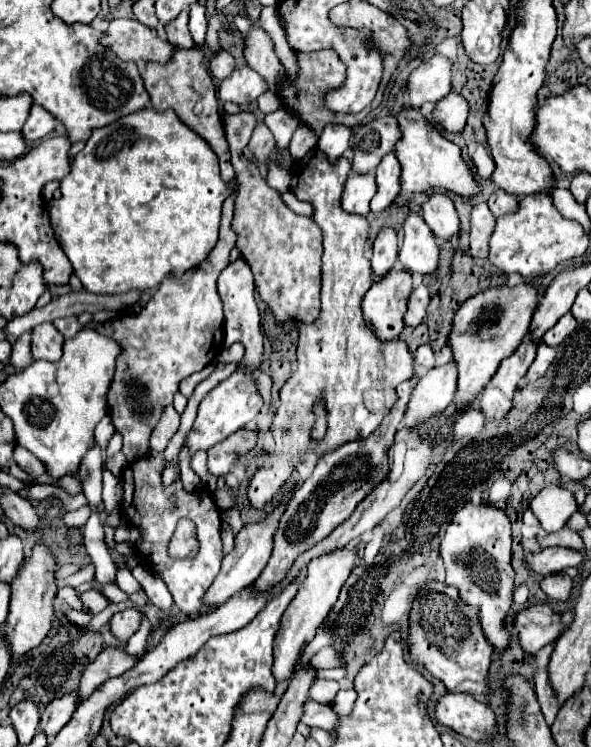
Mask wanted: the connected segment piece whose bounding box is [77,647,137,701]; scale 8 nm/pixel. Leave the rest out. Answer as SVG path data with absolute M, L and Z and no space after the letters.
M103 649L97 659L83 671L81 681L79 681L79 689L77 695L79 699L87 699L97 687L101 687L107 679L113 677L121 677L125 671L129 671L133 665L137 663L137 659L129 657L123 649Z

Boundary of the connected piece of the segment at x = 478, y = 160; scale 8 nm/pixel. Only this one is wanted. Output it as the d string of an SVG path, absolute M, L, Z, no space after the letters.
M477 145L475 153L473 153L473 165L475 165L477 175L479 175L481 179L483 179L483 177L489 177L489 175L493 173L493 169L495 169L493 159L489 157L489 153L487 153L487 149L485 149L483 145Z

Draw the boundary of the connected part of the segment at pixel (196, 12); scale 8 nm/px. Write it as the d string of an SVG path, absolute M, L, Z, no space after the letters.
M193 3L189 11L189 31L195 41L195 45L201 45L205 41L207 33L207 17L205 17L205 5Z

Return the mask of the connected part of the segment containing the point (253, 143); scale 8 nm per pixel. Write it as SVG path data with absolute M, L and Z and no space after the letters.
M259 121L257 127L255 127L255 131L253 131L253 137L249 141L249 149L255 153L255 157L259 161L267 163L267 157L269 157L269 153L271 153L273 147L275 147L275 139L273 139L271 129L263 121Z

